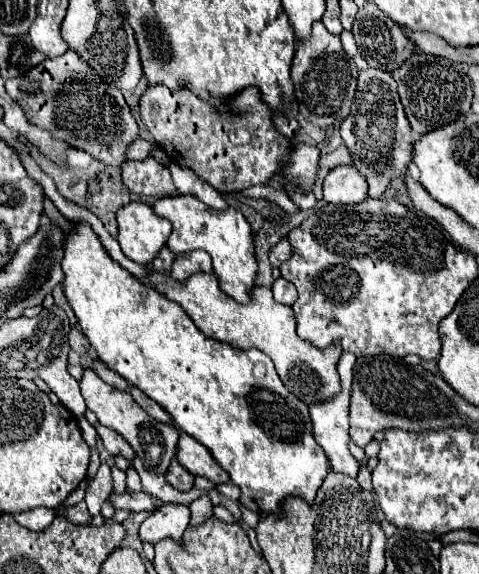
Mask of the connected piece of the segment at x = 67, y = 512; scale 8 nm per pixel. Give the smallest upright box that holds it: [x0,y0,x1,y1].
[58,502,92,526]

